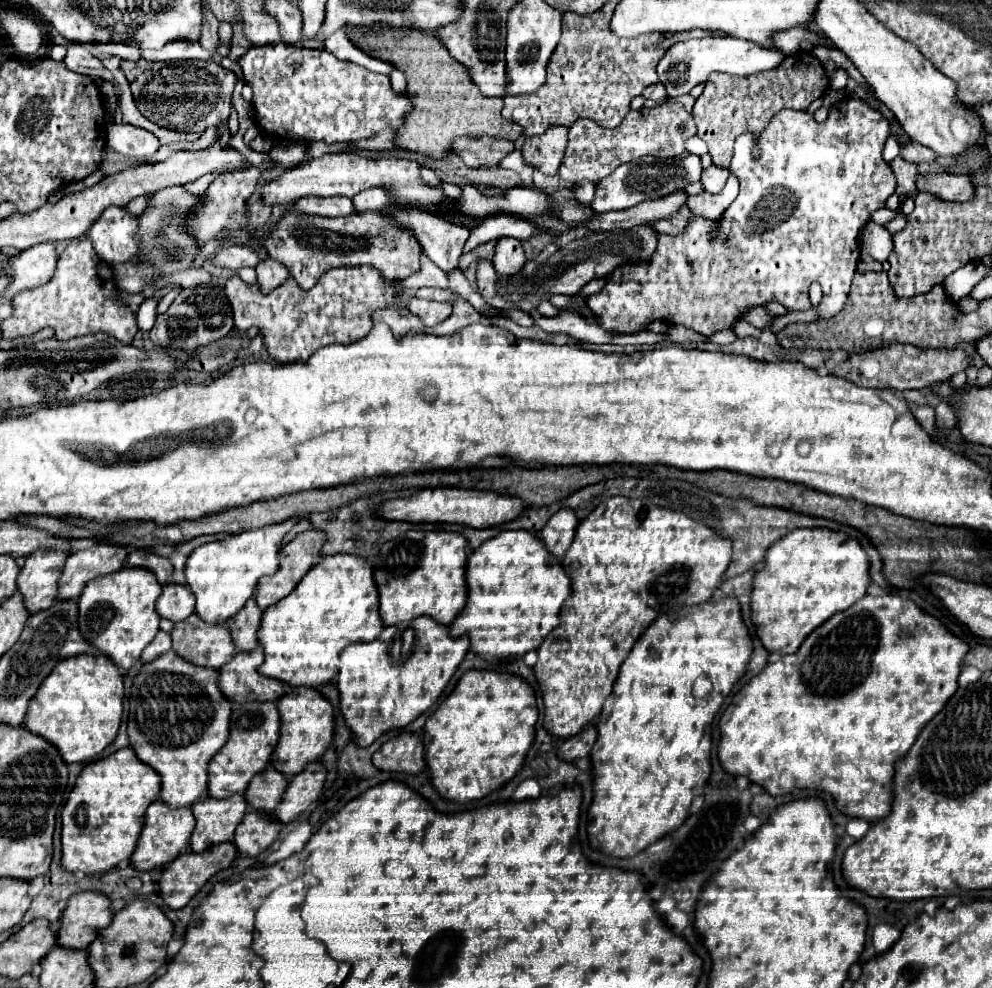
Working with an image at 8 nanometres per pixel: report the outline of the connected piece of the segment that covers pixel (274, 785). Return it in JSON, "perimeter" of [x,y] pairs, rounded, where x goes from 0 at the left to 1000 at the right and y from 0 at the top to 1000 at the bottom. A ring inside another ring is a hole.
{"perimeter":[[[268,776],[262,784],[254,786],[254,790],[250,793],[250,799],[246,803],[246,809],[254,819],[272,823],[278,817],[278,813],[282,811],[282,805],[286,803],[288,793],[290,790],[286,788],[286,784],[278,784],[278,780],[274,780],[274,776]]]}

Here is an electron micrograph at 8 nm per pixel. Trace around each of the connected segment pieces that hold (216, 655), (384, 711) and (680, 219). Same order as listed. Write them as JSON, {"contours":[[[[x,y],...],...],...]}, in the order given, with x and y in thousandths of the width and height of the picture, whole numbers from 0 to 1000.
{"contours":[[[[200,622],[175,631],[171,645],[177,663],[200,675],[222,677],[238,661],[226,631],[210,633]]],[[[433,624],[389,635],[389,639],[395,639],[393,649],[359,651],[343,661],[339,689],[343,720],[361,756],[375,754],[375,750],[393,738],[409,736],[435,716],[472,661],[472,645],[456,647],[452,635]]],[[[685,210],[683,216],[675,218],[673,222],[665,222],[665,224],[659,224],[655,226],[655,230],[663,236],[673,236],[673,238],[683,238],[685,234],[690,234],[694,222],[696,222],[696,212],[694,210]]]]}

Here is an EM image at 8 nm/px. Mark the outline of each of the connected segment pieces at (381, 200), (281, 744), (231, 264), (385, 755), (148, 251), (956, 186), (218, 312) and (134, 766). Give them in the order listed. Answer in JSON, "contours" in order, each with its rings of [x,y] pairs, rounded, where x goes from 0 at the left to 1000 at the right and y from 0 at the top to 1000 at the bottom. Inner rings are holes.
{"contours":[[[[377,189],[377,191],[369,191],[365,195],[361,195],[359,199],[355,199],[357,212],[359,214],[369,214],[369,212],[387,212],[391,207],[391,195],[385,189]]],[[[290,695],[286,703],[280,707],[282,720],[282,748],[272,764],[272,774],[286,782],[288,786],[296,786],[315,770],[319,770],[333,754],[337,746],[337,726],[335,712],[321,699],[313,695]]],[[[236,248],[236,250],[226,250],[218,256],[218,260],[214,262],[216,268],[224,270],[224,272],[242,272],[242,270],[258,270],[260,268],[260,258],[262,254],[258,254],[258,250],[250,250],[250,248]]],[[[403,742],[401,746],[391,748],[375,764],[375,772],[383,780],[421,784],[429,776],[425,748],[417,746],[415,742]]],[[[169,189],[165,193],[159,193],[147,212],[147,216],[141,218],[141,232],[137,238],[137,244],[141,246],[141,264],[151,266],[159,270],[163,276],[173,276],[177,272],[192,272],[192,266],[198,256],[202,256],[202,250],[198,250],[198,242],[192,238],[190,230],[185,228],[188,218],[192,212],[196,212],[204,199],[190,197],[185,189]],[[181,254],[185,254],[185,262],[181,262]]],[[[923,175],[923,191],[940,195],[952,203],[974,203],[980,201],[982,189],[974,177],[960,175]]],[[[200,288],[200,290],[183,293],[181,301],[175,303],[171,313],[165,319],[157,321],[157,327],[151,335],[151,343],[159,351],[194,355],[206,347],[220,345],[234,335],[236,335],[236,323],[228,297],[214,288]]],[[[131,756],[121,758],[121,760],[117,760],[117,762],[109,764],[109,766],[103,766],[103,768],[97,768],[97,770],[89,772],[89,774],[83,778],[83,782],[79,784],[77,795],[75,795],[75,799],[73,799],[73,803],[71,803],[69,811],[67,811],[67,815],[65,815],[65,819],[63,819],[63,878],[65,878],[67,882],[73,882],[73,884],[75,884],[75,882],[83,882],[83,884],[87,884],[87,886],[93,886],[93,884],[99,884],[99,882],[107,884],[107,882],[115,880],[121,871],[129,869],[129,867],[133,865],[133,861],[135,861],[135,857],[137,857],[137,851],[139,851],[139,845],[141,845],[141,841],[143,841],[145,821],[147,821],[147,817],[149,817],[153,811],[159,809],[159,803],[161,803],[161,784],[157,784],[157,780],[153,780],[153,776],[149,776],[147,772],[141,772],[141,770],[137,768],[137,764],[133,764],[133,758],[131,758]]]]}

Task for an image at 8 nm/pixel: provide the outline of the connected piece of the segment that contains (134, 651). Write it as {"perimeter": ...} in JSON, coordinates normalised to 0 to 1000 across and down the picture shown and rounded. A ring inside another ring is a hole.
{"perimeter":[[[121,576],[113,582],[97,584],[89,590],[79,604],[79,637],[87,651],[91,651],[97,661],[113,667],[121,677],[131,677],[139,667],[143,657],[159,641],[161,622],[155,616],[163,592],[157,590],[153,578],[145,576]]]}

